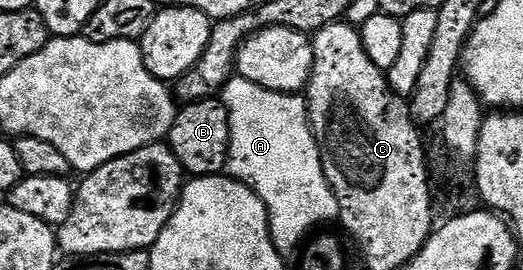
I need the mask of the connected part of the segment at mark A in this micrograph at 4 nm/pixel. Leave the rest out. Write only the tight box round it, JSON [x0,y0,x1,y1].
[219,75,339,253]

